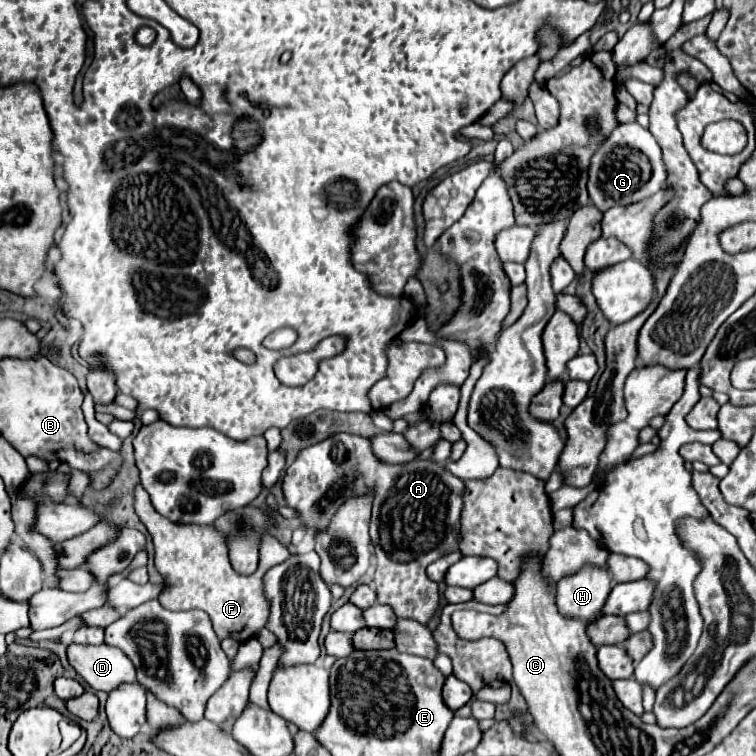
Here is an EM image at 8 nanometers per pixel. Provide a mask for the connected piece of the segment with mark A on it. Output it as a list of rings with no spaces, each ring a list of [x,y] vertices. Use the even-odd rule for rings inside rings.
[[[334,435],[298,455],[296,463],[286,469],[282,491],[286,505],[298,513],[300,523],[312,533],[326,531],[344,501],[374,491],[370,539],[378,559],[374,575],[378,603],[390,605],[398,617],[414,619],[422,625],[430,623],[438,611],[440,593],[438,583],[428,579],[426,567],[442,555],[458,551],[462,541],[462,479],[454,477],[444,465],[432,459],[386,465],[374,455],[370,439]]]

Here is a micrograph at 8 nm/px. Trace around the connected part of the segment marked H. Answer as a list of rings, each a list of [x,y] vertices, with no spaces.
[[[586,567],[570,579],[562,579],[556,591],[556,605],[564,617],[582,619],[586,625],[602,617],[604,603],[610,595],[610,575],[598,567]]]

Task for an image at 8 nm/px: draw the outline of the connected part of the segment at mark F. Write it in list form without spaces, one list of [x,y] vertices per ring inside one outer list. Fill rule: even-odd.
[[[140,485],[134,487],[134,511],[148,529],[156,549],[154,563],[158,573],[164,577],[164,589],[158,595],[162,607],[170,611],[200,609],[208,613],[218,639],[226,639],[238,633],[240,643],[256,635],[266,625],[270,603],[264,595],[264,575],[270,567],[290,559],[290,551],[280,545],[274,535],[264,533],[260,537],[258,571],[246,577],[232,569],[228,557],[228,539],[222,531],[218,531],[218,527],[182,527],[170,523],[166,517],[154,511],[148,493]]]

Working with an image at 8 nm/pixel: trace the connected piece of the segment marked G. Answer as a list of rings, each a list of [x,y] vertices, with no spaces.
[[[624,123],[618,127],[602,151],[598,151],[590,165],[588,191],[592,203],[604,213],[616,205],[630,205],[642,201],[666,185],[666,165],[654,135],[638,123]]]

